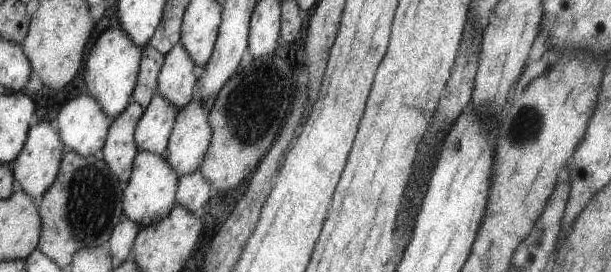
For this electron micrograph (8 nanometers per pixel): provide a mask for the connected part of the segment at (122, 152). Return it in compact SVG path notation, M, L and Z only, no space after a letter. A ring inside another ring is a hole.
M130 102L129 106L116 116L108 132L103 152L100 153L123 184L131 178L136 156L141 152L135 132L144 112L145 109L139 103Z

